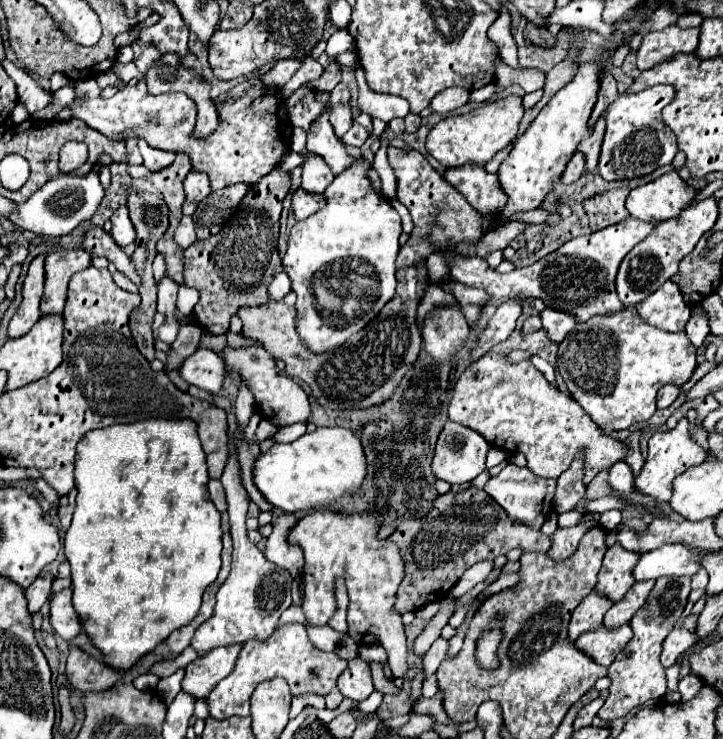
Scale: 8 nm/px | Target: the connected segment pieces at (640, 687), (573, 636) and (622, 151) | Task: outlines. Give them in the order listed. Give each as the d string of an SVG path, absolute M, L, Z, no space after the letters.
M690 577L656 579L656 585L650 591L644 609L638 609L630 621L634 637L618 653L614 665L610 665L610 669L608 669L608 677L612 679L612 685L610 685L610 695L604 703L604 707L598 711L598 717L602 721L614 721L618 717L624 717L632 709L640 707L642 703L646 703L650 699L658 699L666 693L666 675L664 675L664 667L660 663L662 641L672 631L676 619L682 615L688 593L690 593Z
M594 591L584 597L584 601L574 609L570 625L568 625L568 639L576 641L586 631L596 631L602 627L604 613L610 609L610 601L602 601L602 597L594 597Z
M654 85L650 89L644 89L634 95L620 95L606 111L606 133L602 141L602 151L600 151L600 161L598 161L598 173L604 181L622 181L622 179L634 179L648 175L656 171L662 165L670 165L674 155L678 153L674 133L670 127L664 125L662 121L662 109L674 99L674 87L670 85Z

